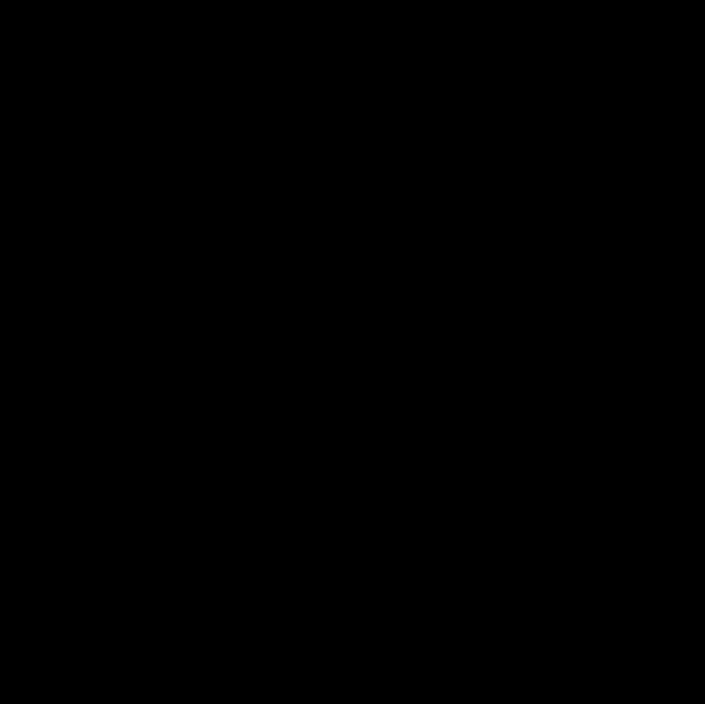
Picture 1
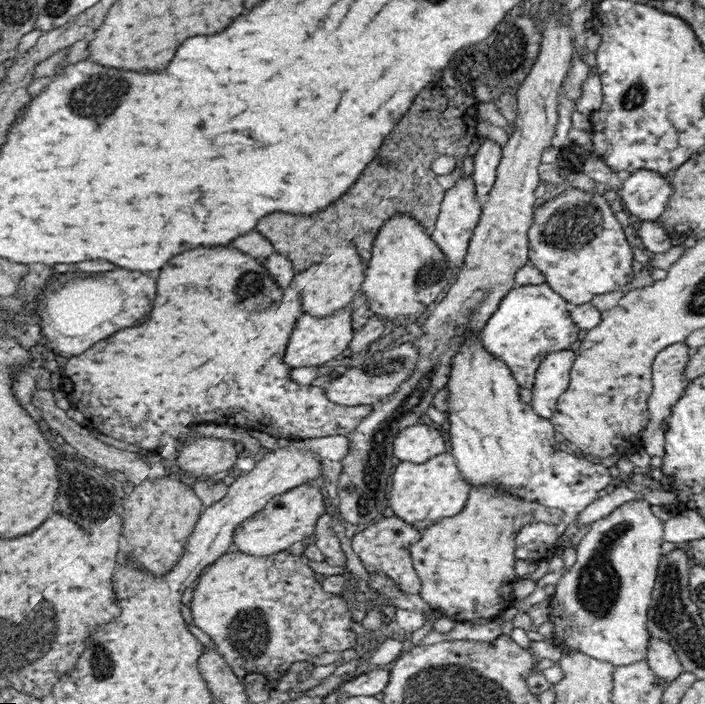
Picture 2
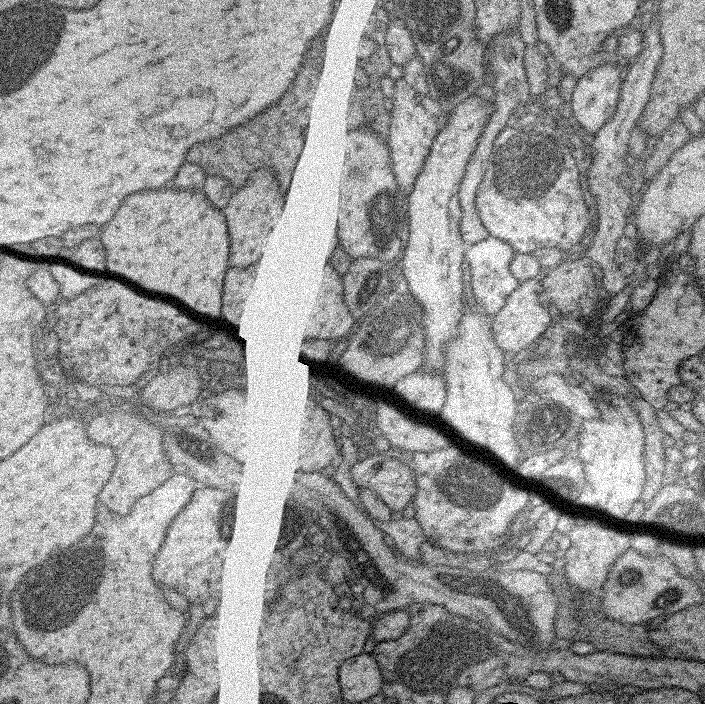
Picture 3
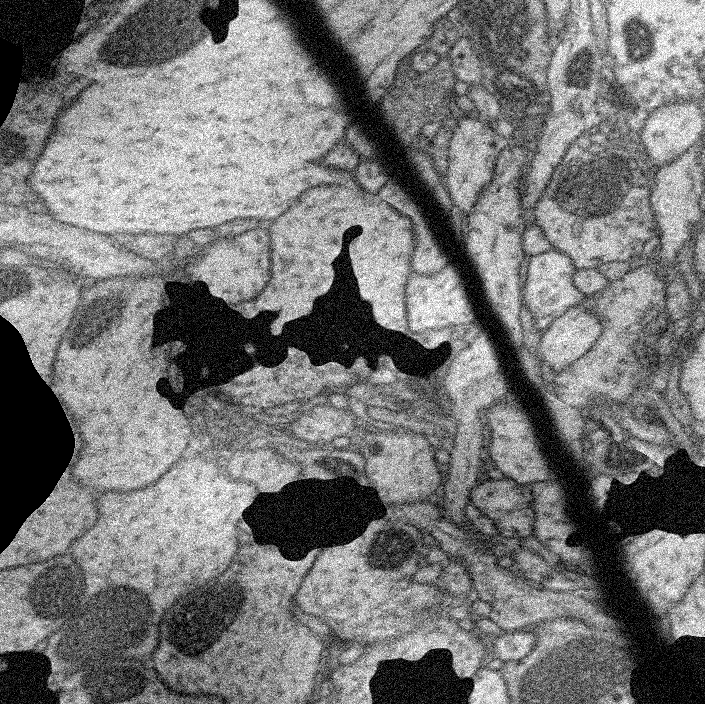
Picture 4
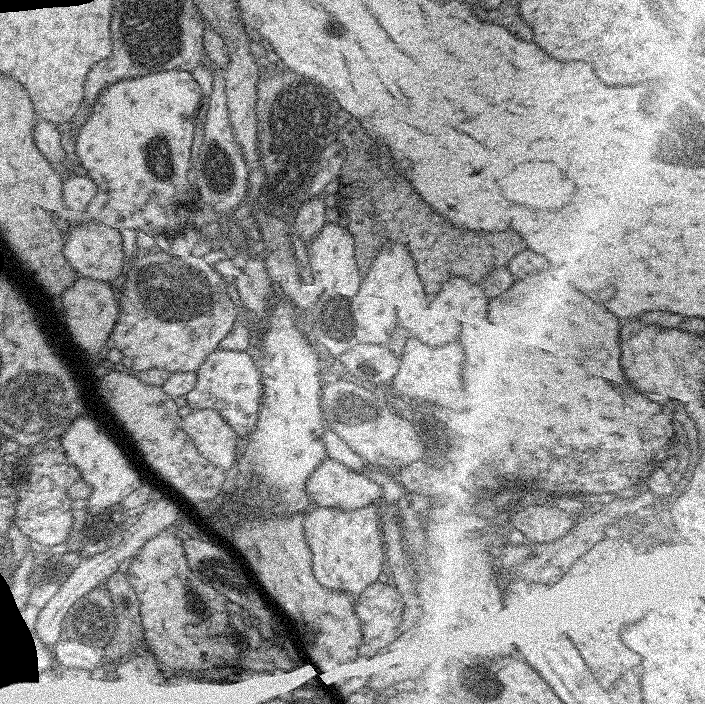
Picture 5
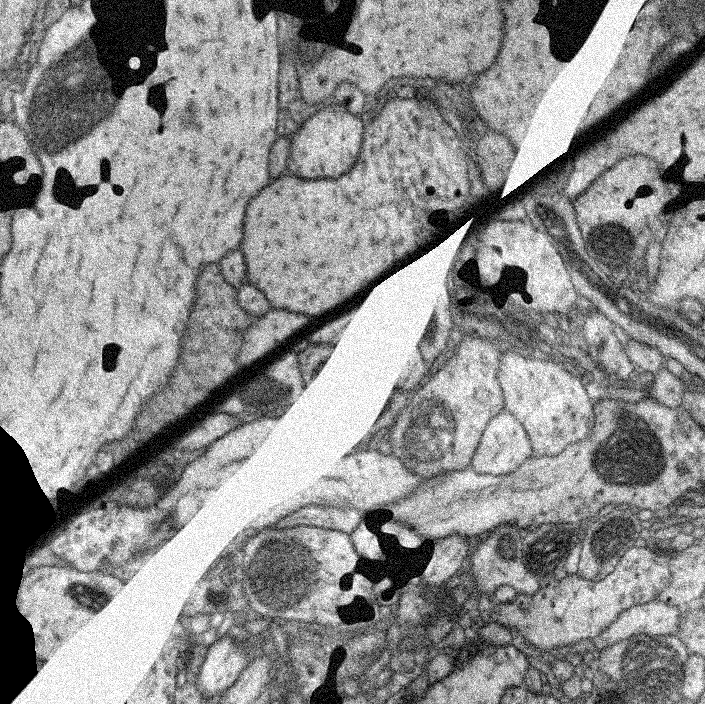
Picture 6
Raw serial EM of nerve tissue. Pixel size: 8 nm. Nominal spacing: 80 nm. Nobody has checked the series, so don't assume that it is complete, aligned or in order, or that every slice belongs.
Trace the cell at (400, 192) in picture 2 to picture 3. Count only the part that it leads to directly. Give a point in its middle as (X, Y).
(275, 137)

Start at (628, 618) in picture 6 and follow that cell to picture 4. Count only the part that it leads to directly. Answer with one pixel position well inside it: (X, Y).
(693, 614)

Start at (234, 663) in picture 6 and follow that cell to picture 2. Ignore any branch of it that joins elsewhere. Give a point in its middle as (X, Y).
(645, 194)

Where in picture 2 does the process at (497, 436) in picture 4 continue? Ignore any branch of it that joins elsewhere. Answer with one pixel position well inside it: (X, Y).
(420, 494)

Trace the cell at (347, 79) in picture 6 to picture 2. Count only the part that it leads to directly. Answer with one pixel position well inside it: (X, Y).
(4, 480)

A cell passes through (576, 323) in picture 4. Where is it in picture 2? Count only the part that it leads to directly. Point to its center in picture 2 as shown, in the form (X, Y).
(552, 376)

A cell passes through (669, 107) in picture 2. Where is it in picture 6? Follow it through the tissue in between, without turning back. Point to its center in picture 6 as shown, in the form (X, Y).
(73, 616)

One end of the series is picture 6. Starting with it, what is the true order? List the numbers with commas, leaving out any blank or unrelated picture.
6, 3, 4, 5, 2

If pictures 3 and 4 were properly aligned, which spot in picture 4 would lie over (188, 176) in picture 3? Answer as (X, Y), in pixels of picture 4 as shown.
(341, 150)

